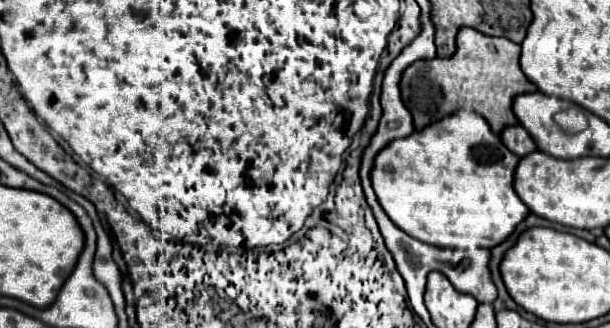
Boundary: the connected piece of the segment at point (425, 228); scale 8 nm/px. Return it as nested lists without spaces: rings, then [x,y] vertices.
[[[464,109],[456,111],[456,115],[448,115],[448,119],[440,123],[424,127],[424,131],[414,131],[408,137],[388,143],[374,161],[372,187],[386,215],[414,239],[446,249],[492,249],[506,241],[516,225],[530,213],[514,191],[514,171],[518,163],[520,157],[492,133],[486,119]]]

